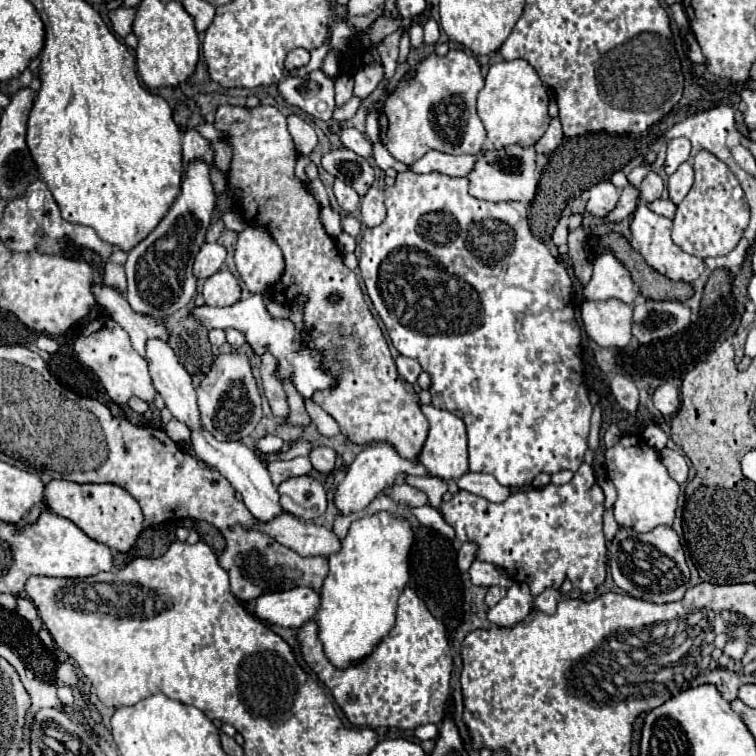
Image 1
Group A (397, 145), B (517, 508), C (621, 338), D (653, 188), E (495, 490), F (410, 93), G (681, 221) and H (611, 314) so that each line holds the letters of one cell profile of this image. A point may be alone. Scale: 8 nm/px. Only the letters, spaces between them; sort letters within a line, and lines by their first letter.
A F
B
C H
D
E
G

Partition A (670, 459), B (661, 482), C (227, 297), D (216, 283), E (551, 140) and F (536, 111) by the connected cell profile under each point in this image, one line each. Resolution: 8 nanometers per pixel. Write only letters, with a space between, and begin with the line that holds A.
A
B
C D
E
F

